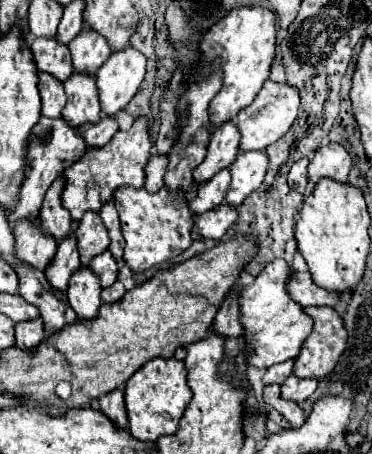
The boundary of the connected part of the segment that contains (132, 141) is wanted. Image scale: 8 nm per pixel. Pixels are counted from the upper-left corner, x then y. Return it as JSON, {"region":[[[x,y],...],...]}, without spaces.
{"region":[[[104,116],[98,124],[86,124],[78,130],[80,130],[78,134],[84,138],[90,150],[78,162],[74,162],[64,170],[64,190],[62,190],[64,208],[68,208],[74,222],[78,222],[86,212],[100,212],[104,202],[110,200],[110,196],[118,186],[128,184],[132,188],[142,188],[144,164],[148,162],[150,148],[152,148],[150,134],[148,134],[148,118],[136,118],[136,122],[128,132],[118,132],[116,118],[108,118],[108,116]]]}

